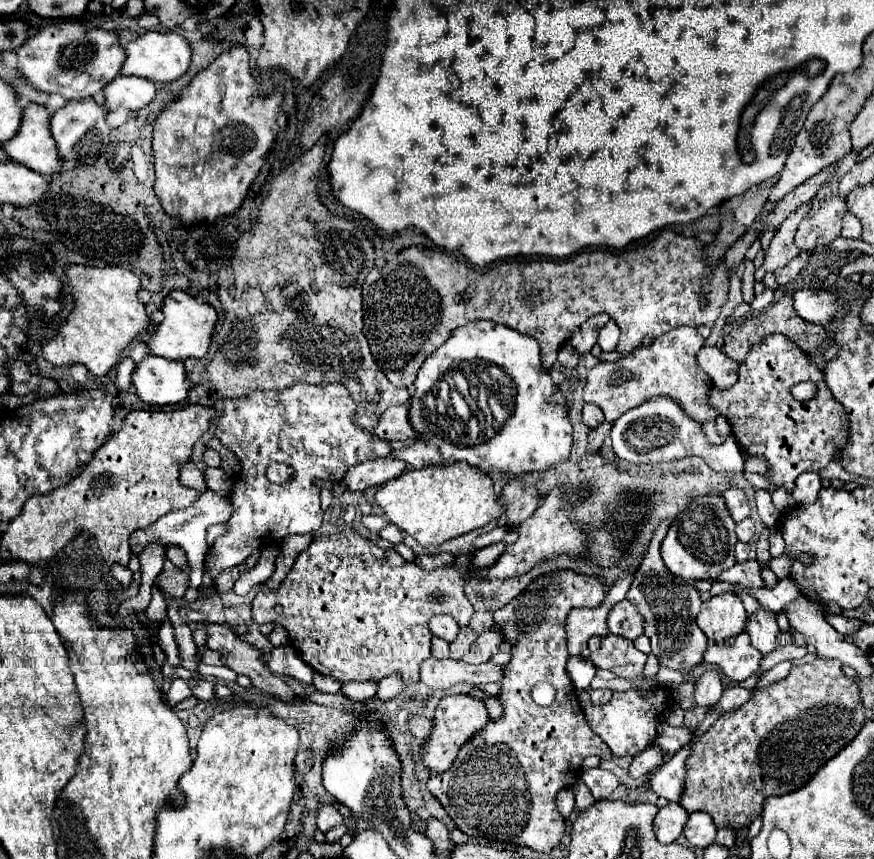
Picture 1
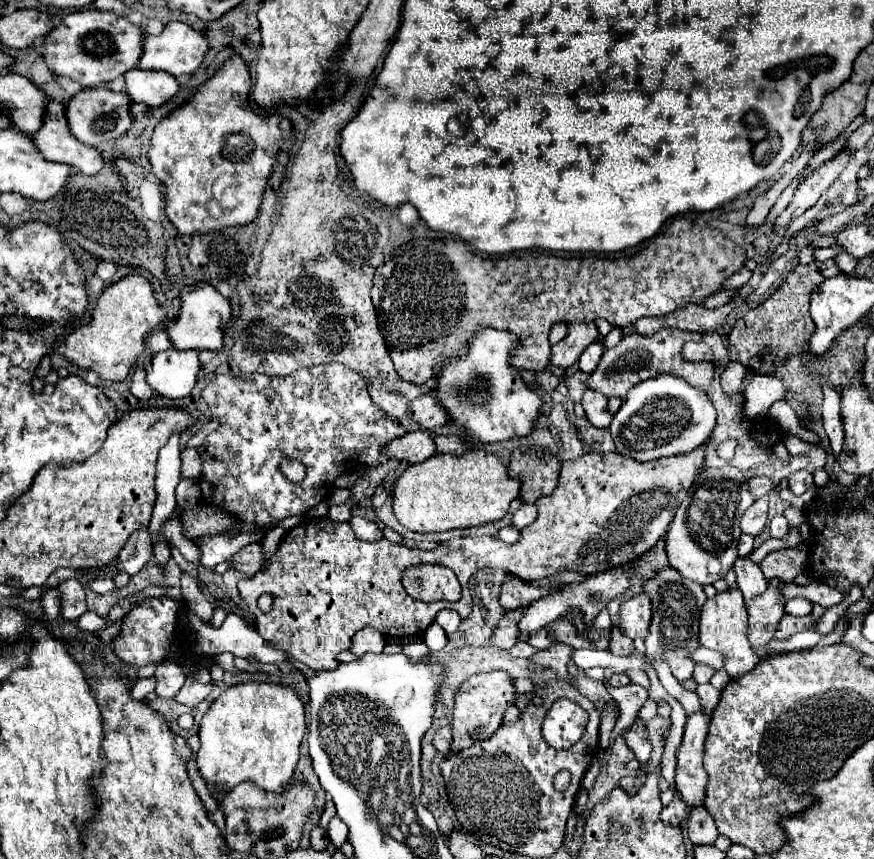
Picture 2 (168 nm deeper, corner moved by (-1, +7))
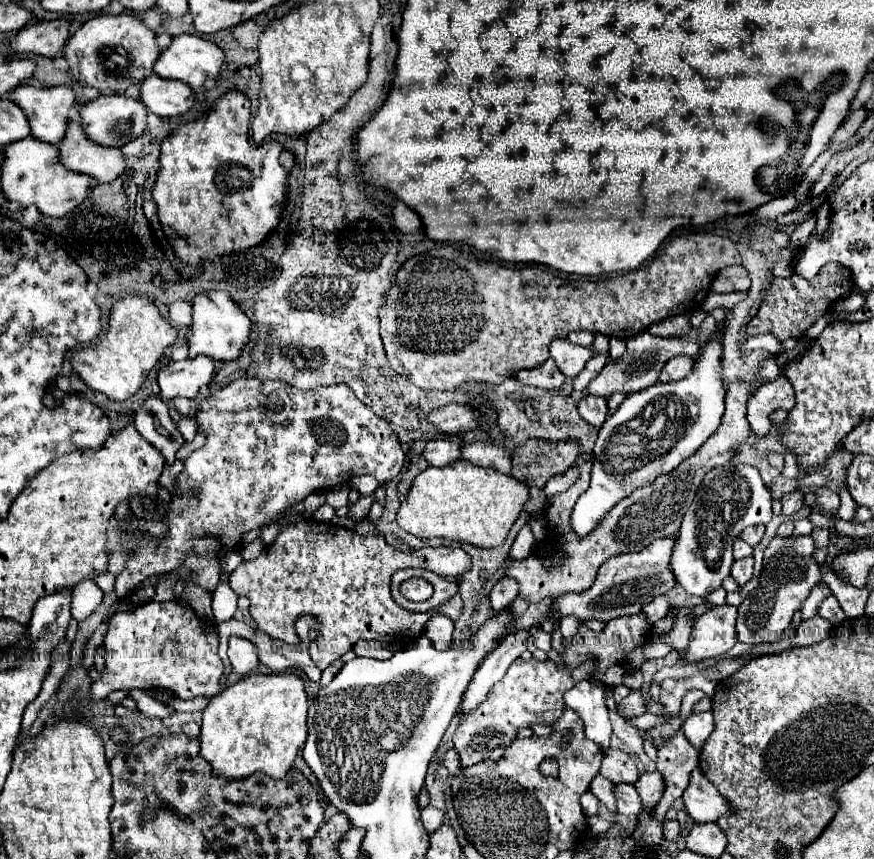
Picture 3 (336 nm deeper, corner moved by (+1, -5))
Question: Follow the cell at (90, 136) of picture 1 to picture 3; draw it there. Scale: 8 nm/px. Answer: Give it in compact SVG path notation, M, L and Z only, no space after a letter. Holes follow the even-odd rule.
M106 93L80 107L80 125L90 141L102 147L122 147L144 133L146 113L146 107L138 99L128 99L120 93Z

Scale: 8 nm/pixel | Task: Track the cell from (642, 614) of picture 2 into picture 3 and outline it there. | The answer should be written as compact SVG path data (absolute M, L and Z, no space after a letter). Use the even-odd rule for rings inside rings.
M656 597L656 599L654 599L654 601L650 601L648 605L644 605L642 613L646 615L648 631L652 631L654 623L656 623L658 619L662 619L662 617L668 613L668 609L670 609L670 603L668 603L668 599L666 599L666 597Z

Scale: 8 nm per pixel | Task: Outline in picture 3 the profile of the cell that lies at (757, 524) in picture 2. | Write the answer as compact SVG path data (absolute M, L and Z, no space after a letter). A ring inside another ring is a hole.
M754 525L754 527L746 527L744 531L742 531L742 535L740 535L740 539L742 541L746 541L746 543L750 543L752 547L756 547L758 543L760 543L760 539L764 537L764 525Z

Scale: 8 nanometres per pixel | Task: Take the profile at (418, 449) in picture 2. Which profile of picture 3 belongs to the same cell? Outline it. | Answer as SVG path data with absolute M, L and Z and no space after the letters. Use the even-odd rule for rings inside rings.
M438 437L438 439L432 439L432 441L426 443L426 447L422 451L422 457L432 467L446 467L452 461L460 459L460 445L454 445L448 439Z

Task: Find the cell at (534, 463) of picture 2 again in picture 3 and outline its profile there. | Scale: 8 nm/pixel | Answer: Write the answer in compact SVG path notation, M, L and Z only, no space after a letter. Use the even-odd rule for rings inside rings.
M528 439L512 451L512 477L526 487L544 489L552 477L564 475L578 457L580 447L576 441L548 443Z

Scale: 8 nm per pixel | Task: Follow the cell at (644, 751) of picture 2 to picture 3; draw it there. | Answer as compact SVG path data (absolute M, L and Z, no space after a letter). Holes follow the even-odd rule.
M640 773L638 781L634 783L640 801L642 801L642 809L646 807L654 807L658 803L658 799L662 797L664 791L664 779L660 777L660 773Z

